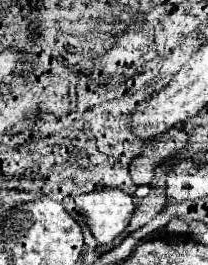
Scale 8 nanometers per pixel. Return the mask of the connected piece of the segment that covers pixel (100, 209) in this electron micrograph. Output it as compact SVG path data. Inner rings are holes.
M107 187L79 195L75 197L75 203L85 215L85 223L99 245L109 245L117 235L121 235L135 211L131 195Z

